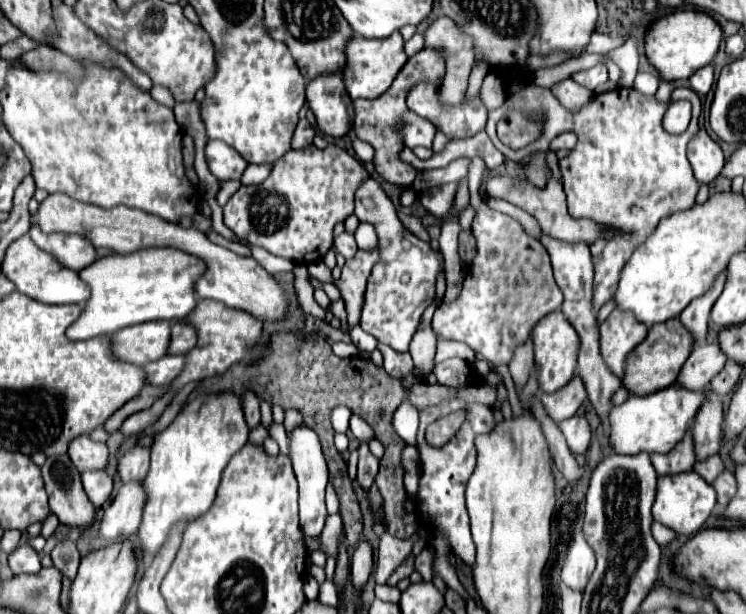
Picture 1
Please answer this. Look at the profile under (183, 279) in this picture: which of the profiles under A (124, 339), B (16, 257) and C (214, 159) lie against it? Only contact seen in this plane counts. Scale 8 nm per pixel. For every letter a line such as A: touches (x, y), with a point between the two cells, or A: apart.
A: touches (142, 322)
B: touches (87, 285)
C: apart

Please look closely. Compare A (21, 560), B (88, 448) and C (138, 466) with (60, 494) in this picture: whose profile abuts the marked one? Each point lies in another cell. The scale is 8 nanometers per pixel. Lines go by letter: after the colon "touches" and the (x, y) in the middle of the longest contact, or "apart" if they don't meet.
A: apart
B: touches (72, 462)
C: apart

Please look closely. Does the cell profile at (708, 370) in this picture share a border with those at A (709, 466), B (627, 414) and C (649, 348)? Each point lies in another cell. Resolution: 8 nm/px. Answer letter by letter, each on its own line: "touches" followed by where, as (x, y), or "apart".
A: apart
B: touches (690, 388)
C: touches (684, 363)

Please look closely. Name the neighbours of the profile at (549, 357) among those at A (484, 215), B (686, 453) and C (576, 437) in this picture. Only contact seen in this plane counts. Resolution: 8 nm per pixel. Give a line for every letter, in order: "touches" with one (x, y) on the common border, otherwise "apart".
A: touches (542, 318)
B: apart
C: apart

